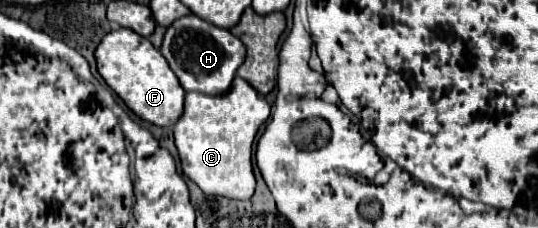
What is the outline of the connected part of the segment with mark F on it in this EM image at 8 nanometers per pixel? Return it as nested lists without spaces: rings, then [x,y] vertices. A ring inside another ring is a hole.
[[[112,30],[96,48],[96,64],[104,82],[122,98],[122,102],[142,120],[154,126],[174,126],[184,112],[184,88],[170,70],[166,58],[148,38],[132,30]]]

